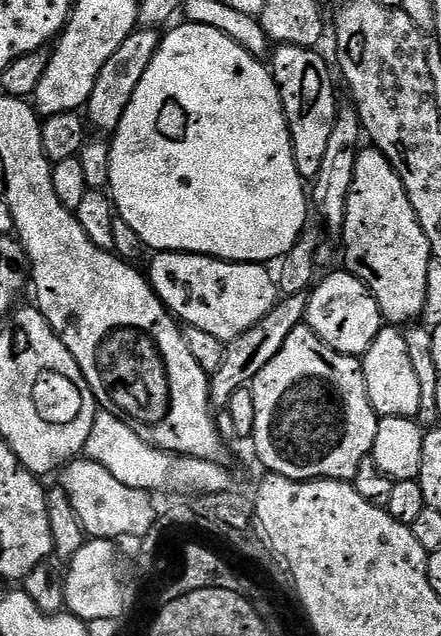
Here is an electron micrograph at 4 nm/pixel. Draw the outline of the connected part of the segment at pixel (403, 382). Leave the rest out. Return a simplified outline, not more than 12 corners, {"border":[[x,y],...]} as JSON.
{"border":[[384,325],[361,361],[384,418],[418,419],[421,380],[403,330]]}

